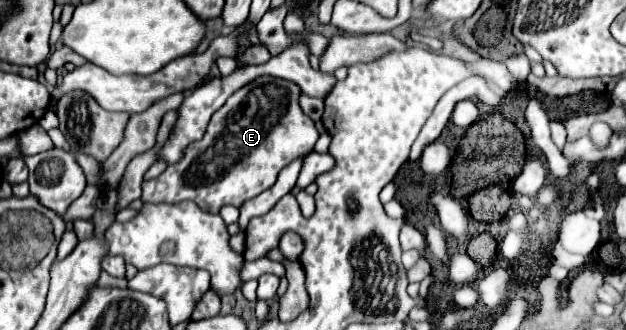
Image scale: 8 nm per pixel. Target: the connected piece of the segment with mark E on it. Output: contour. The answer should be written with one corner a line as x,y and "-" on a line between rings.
256,77
248,85
240,87
210,119
204,137
188,151
184,151
184,159
180,163
170,165
162,175
150,181
142,181
142,201
148,203
180,203
180,201
194,201
202,211
218,213
224,205
240,207
244,201
260,195
262,191
270,189
276,183
278,173
292,163
296,157
306,155
314,149
318,141
318,131
314,121
304,115
300,109
298,97
300,87
292,81
276,79
276,77

